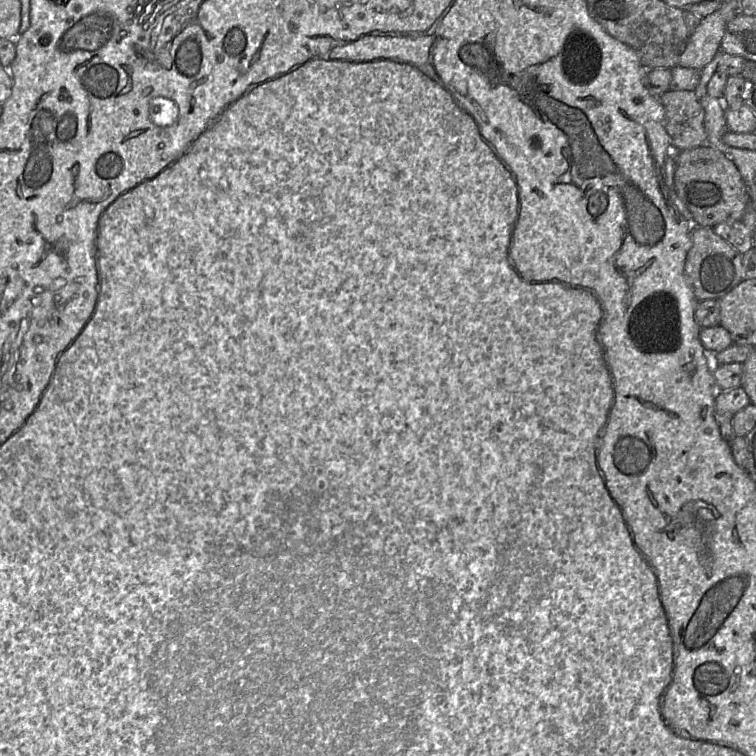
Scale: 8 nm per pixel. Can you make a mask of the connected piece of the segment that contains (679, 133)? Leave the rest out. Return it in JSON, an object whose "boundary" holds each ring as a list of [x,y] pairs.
{"boundary":[[[667,90],[659,96],[665,110],[665,130],[671,138],[671,151],[683,151],[707,143],[704,109],[691,90]]]}

